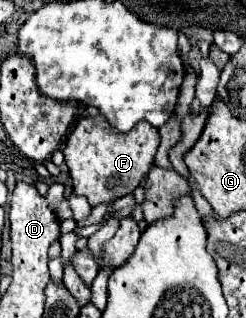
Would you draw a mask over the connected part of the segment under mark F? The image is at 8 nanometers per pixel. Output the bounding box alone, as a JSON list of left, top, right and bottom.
[63,115,159,207]

